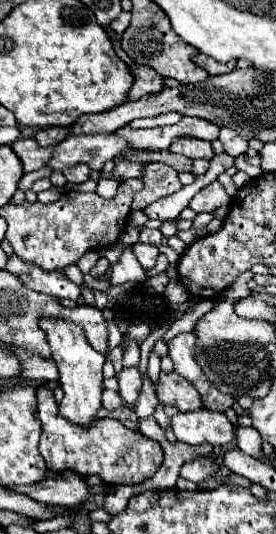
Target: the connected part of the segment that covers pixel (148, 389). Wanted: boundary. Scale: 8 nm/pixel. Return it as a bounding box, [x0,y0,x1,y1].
[136,373,158,418]

